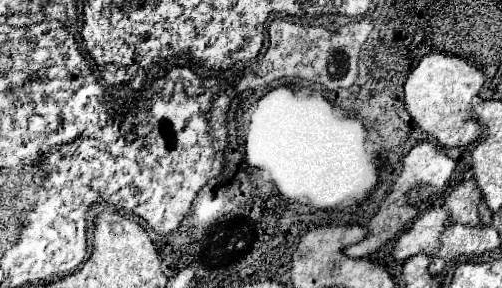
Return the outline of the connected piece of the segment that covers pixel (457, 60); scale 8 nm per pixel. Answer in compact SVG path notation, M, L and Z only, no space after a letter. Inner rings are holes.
M431 53L421 59L415 71L403 83L405 107L413 123L441 147L461 147L473 143L481 127L469 119L471 101L479 95L479 89L485 81L485 75L473 63L456 55Z

